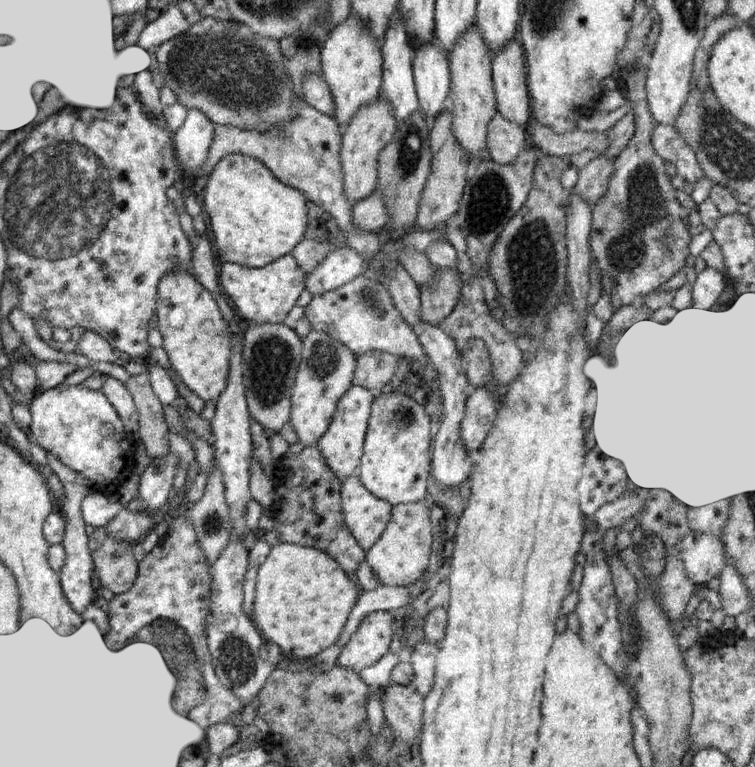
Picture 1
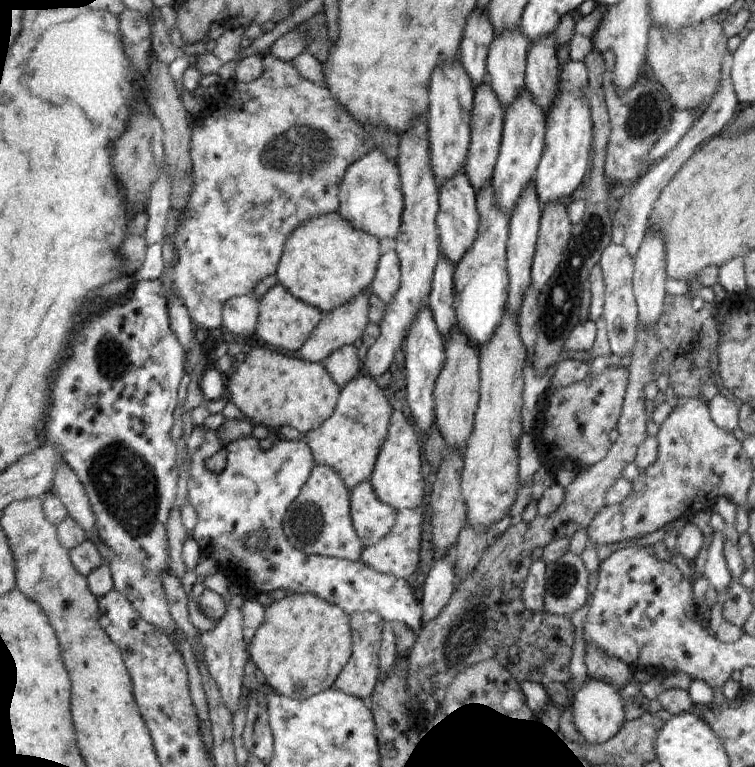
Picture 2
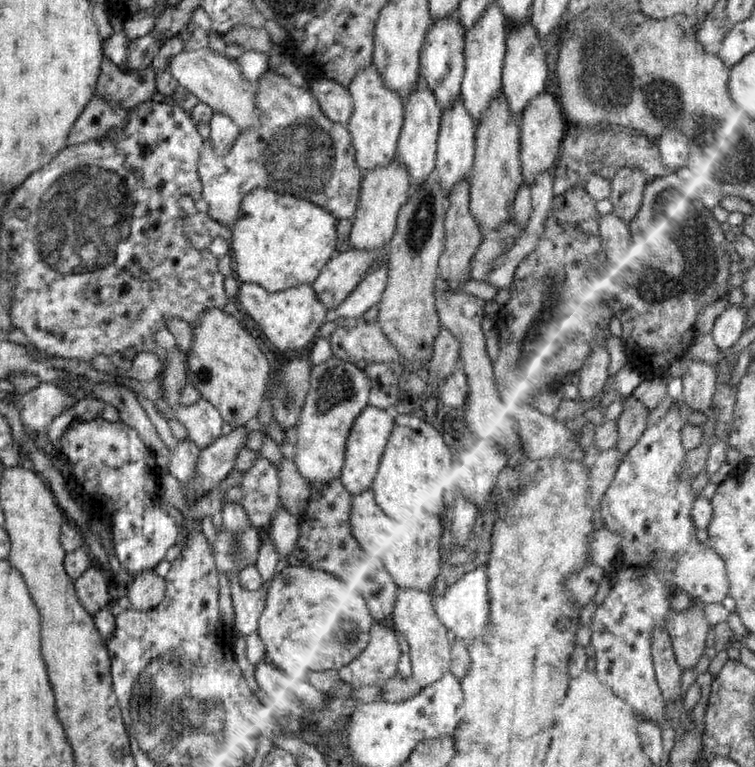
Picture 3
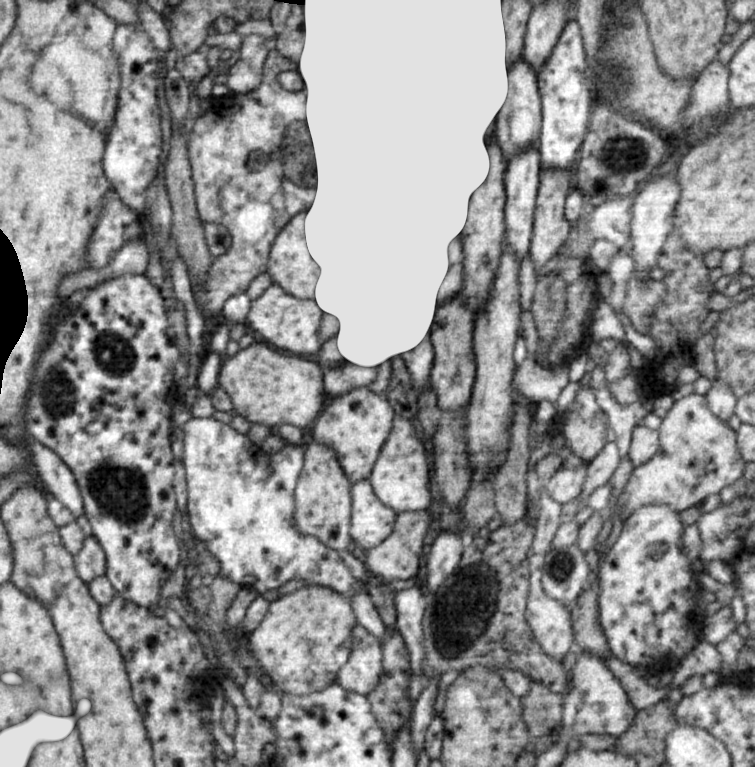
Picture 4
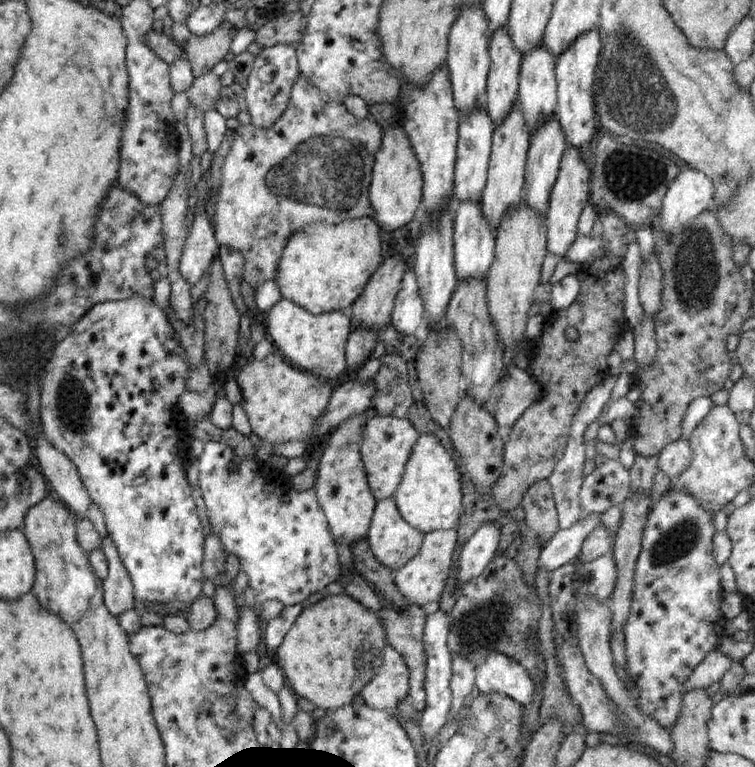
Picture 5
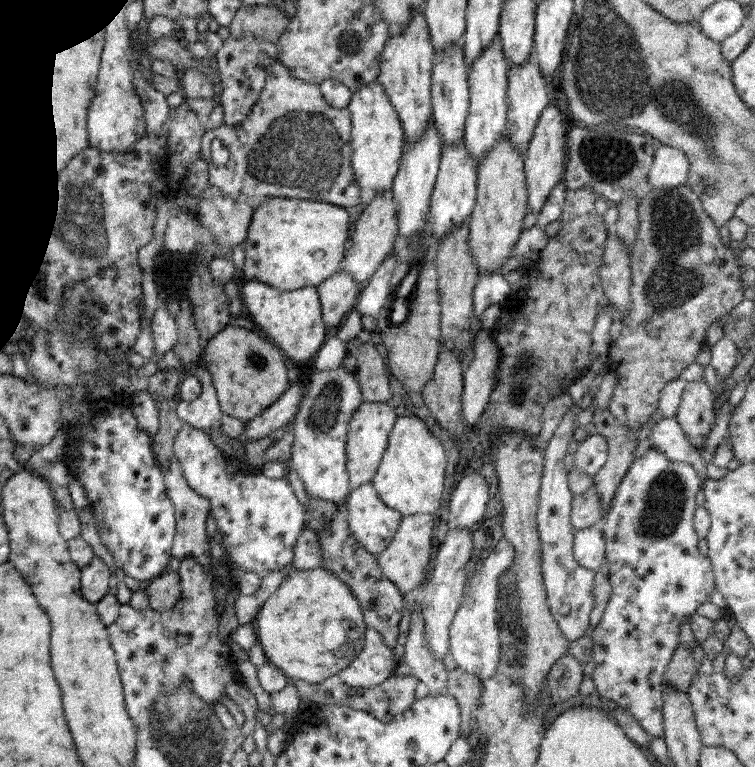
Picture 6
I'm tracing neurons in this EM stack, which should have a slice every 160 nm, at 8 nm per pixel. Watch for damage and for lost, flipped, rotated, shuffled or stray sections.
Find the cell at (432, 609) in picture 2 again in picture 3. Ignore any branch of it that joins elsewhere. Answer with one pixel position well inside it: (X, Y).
(476, 474)

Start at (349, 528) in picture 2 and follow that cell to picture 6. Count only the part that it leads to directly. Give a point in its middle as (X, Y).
(319, 457)

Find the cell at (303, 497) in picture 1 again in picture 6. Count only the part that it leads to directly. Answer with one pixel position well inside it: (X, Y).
(381, 599)

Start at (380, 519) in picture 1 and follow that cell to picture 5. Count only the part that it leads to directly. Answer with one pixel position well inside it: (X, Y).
(394, 543)

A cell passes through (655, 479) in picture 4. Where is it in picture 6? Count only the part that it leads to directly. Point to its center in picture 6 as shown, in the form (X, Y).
(695, 414)

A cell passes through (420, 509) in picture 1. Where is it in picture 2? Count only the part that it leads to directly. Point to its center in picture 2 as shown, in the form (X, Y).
(398, 554)

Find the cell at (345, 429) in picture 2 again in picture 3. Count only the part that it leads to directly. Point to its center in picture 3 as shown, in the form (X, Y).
(367, 441)

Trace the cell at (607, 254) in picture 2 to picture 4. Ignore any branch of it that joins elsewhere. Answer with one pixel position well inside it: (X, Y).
(621, 268)

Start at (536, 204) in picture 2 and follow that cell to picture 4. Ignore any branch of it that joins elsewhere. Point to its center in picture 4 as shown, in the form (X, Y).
(523, 176)

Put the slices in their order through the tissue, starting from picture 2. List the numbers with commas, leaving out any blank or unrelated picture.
2, 4, 5, 6, 3, 1

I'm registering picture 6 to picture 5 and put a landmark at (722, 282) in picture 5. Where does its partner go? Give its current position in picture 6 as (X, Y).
(701, 266)

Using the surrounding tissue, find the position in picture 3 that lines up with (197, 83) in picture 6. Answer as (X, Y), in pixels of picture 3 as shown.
(194, 86)

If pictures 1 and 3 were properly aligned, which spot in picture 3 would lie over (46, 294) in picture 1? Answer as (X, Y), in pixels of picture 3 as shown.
(66, 310)

